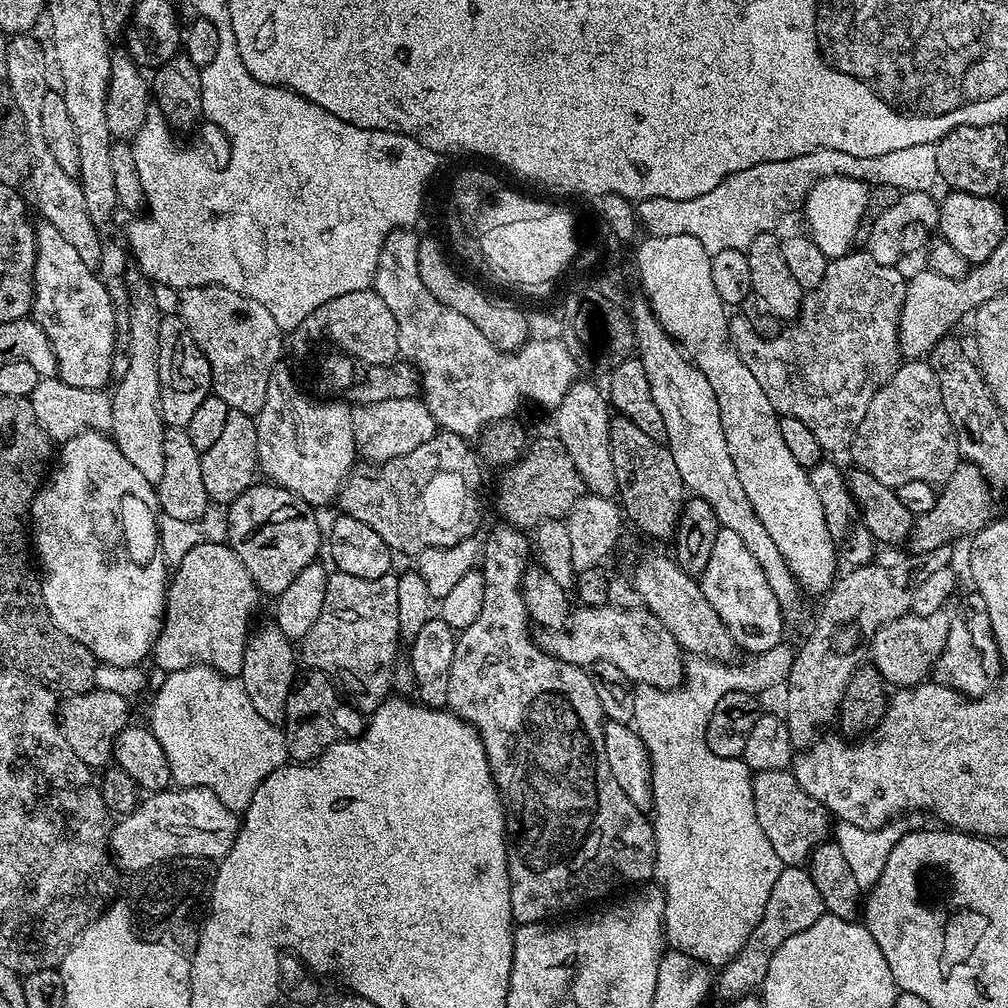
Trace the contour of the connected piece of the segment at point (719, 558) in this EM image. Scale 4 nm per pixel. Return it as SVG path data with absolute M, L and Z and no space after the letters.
M720 529L718 538L714 538L714 550L710 554L710 562L706 562L706 570L699 577L699 586L706 594L706 602L718 610L718 618L730 630L734 642L741 649L752 654L759 654L775 648L785 639L784 623L786 617L778 606L778 598L762 572L762 566L746 548L746 542L734 534L734 530Z

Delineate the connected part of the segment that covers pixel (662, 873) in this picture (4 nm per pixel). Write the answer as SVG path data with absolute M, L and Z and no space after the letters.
M692 664L692 676L685 679L682 686L669 688L649 688L640 686L635 689L636 694L631 697L633 706L634 728L644 740L645 746L651 756L652 764L652 798L654 801L654 831L656 833L656 871L654 873L655 883L661 892L664 893L664 939L677 952L685 952L692 955L707 966L723 966L729 964L734 957L742 950L742 946L758 926L762 914L766 910L766 898L770 898L770 886L774 879L774 857L772 847L762 834L762 826L756 817L756 803L752 797L753 773L747 764L740 758L720 758L710 750L706 742L706 726L714 706L720 699L720 692L728 688L728 680L736 684L736 680L744 680L740 672L724 672L723 668L704 668L704 664Z

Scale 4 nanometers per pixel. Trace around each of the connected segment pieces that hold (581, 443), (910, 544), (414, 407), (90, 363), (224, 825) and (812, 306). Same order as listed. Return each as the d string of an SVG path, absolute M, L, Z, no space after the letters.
M577 379L566 390L554 416L557 416L556 424L560 427L558 439L566 446L587 491L599 496L615 497L618 491L614 458L611 456L609 397L603 391L600 393L590 381Z
M961 462L954 474L950 474L948 481L939 489L934 510L915 517L912 534L906 541L906 548L909 548L907 551L919 554L938 550L938 546L953 542L952 540L958 539L959 536L968 538L972 533L985 528L994 519L992 494L993 489L982 470L974 464Z
M392 399L361 405L354 416L356 442L359 453L373 463L419 451L437 431L438 425L423 399Z
M51 222L41 223L36 230L34 316L44 327L56 352L59 379L65 380L70 386L103 389L104 383L112 376L112 363L116 360L116 308L108 293L109 285L60 232L63 231Z
M176 786L171 790L153 791L146 797L112 831L111 853L128 872L144 872L159 860L176 862L190 856L215 861L221 853L231 848L242 831L241 817L227 808L208 788Z
M853 250L844 256L837 256L829 259L826 266L825 277L821 284L814 290L809 291L800 304L800 315L787 325L785 332L780 332L777 336L772 336L769 340L763 340L758 333L752 329L752 324L744 316L733 315L730 320L730 331L732 334L732 345L736 347L736 353L742 358L742 362L758 378L758 386L762 386L762 394L770 398L772 409L780 416L798 418L798 422L806 422L810 426L814 436L820 438L820 447L825 453L844 452L847 453L852 446L852 439L856 436L858 426L862 426L862 418L866 418L866 410L870 410L870 402L874 394L886 381L895 374L897 368L902 363L900 355L900 307L904 305L904 289L906 287L906 276L899 272L900 268L886 265L879 265L866 250Z

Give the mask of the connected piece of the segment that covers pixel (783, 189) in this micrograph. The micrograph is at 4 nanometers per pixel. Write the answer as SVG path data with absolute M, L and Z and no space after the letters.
M931 144L906 146L874 158L854 158L854 154L842 154L842 150L815 148L794 158L750 166L727 176L722 183L714 186L714 190L710 190L710 194L702 194L698 198L675 200L663 196L639 201L638 220L641 225L648 224L649 231L656 236L686 234L690 238L698 238L710 254L718 250L747 250L758 234L773 227L772 211L775 208L799 205L813 186L831 176L849 176L863 180L869 186L894 186L901 194L928 194L938 184L940 171L936 149Z

